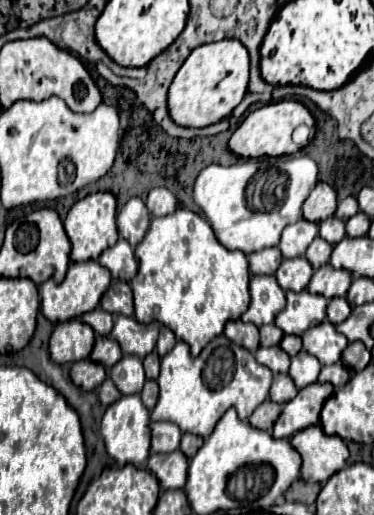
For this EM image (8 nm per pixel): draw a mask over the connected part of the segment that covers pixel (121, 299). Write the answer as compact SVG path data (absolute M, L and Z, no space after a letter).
M112 281L100 301L102 309L112 315L134 315L134 293L126 281Z

